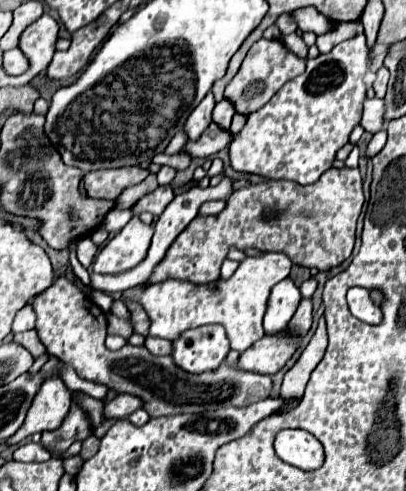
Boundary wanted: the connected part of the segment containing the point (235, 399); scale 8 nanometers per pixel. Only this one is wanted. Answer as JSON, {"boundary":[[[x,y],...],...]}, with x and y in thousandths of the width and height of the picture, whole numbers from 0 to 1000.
{"boundary":[[[143,566],[133,582],[79,611],[79,627],[94,644],[89,668],[103,701],[113,701],[123,725],[177,741],[197,770],[256,782],[291,802],[340,807],[355,819],[355,835],[374,851],[453,839],[507,839],[547,827],[601,831],[665,807],[670,774],[650,762],[586,754],[562,741],[547,741],[537,754],[527,754],[527,762],[458,762],[453,754],[438,754],[438,745],[429,745],[414,725],[379,725],[355,705],[320,705],[313,699],[303,713],[266,713],[256,705],[261,648],[251,635],[232,644],[219,621],[187,578]]]}

